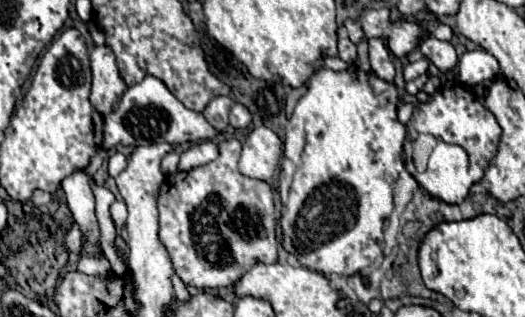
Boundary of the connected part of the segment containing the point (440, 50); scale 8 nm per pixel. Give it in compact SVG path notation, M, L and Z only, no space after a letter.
M428 36L422 44L420 44L420 50L426 58L430 58L430 62L434 62L438 66L440 72L448 72L456 66L458 62L458 56L456 56L456 50L450 42L446 40L438 40L434 36Z

